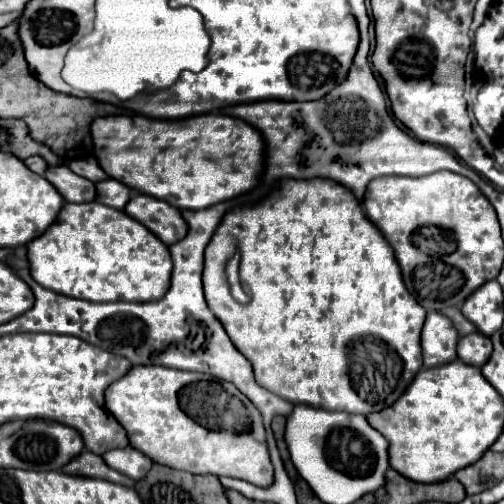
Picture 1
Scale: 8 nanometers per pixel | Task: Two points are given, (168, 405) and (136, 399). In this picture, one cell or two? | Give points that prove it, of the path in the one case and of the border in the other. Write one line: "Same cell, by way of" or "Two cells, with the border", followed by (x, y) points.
Same cell, by way of (151, 405)

